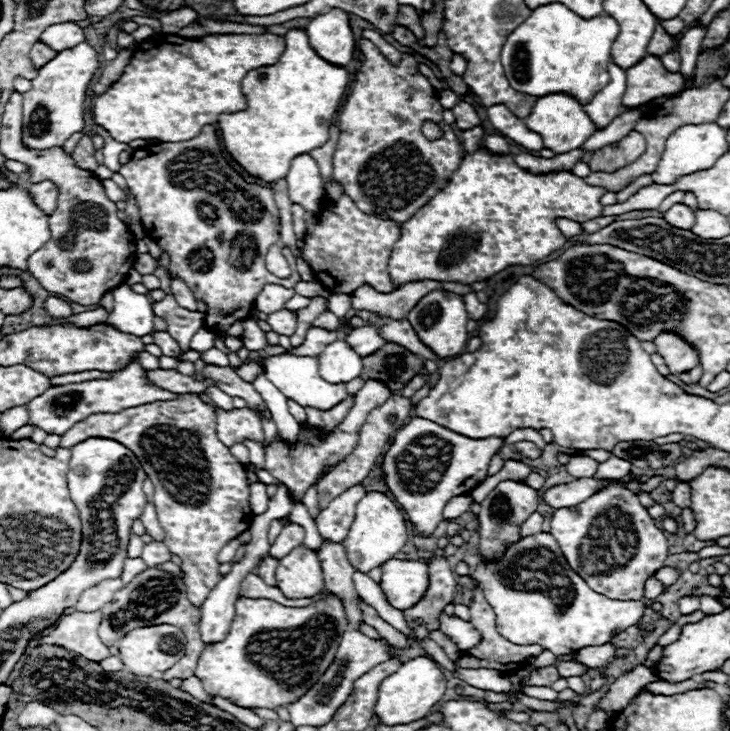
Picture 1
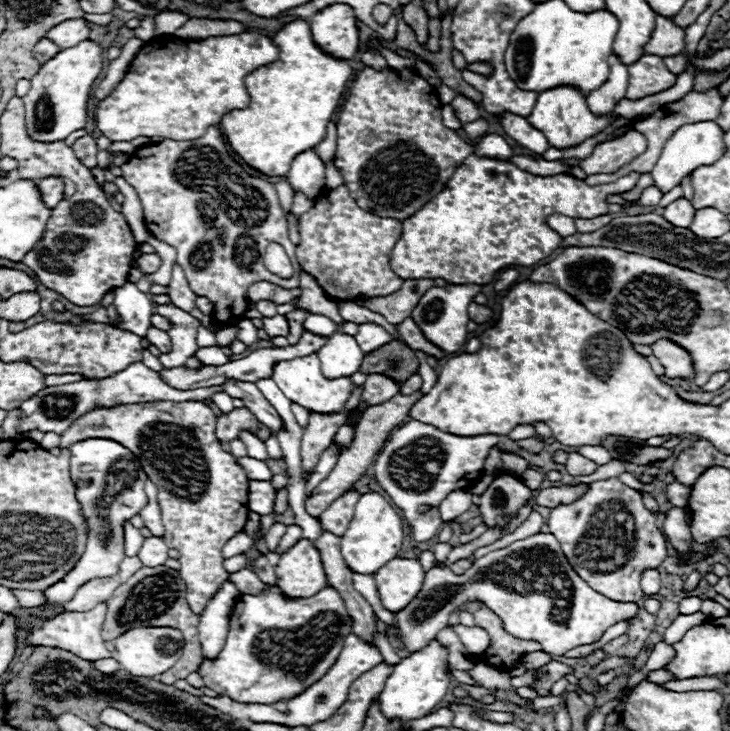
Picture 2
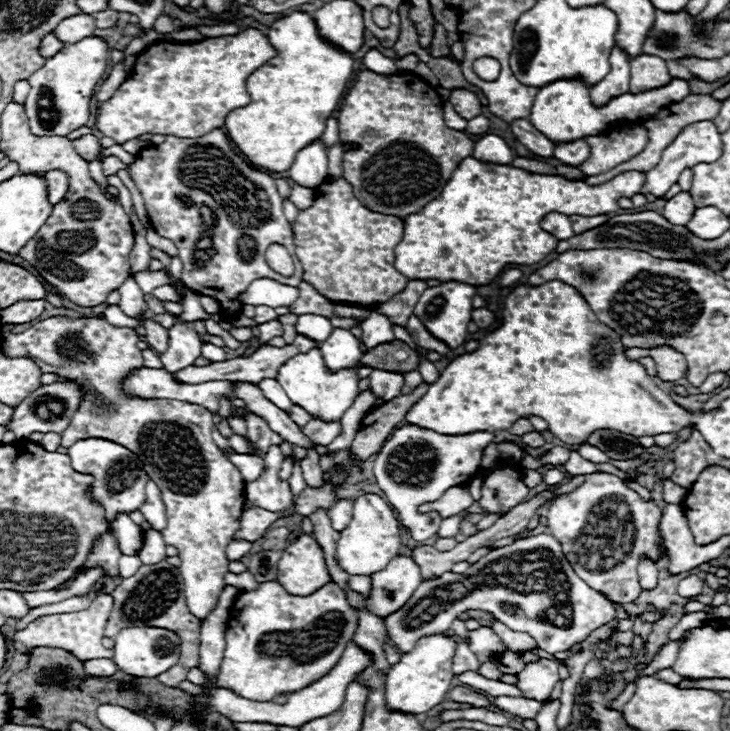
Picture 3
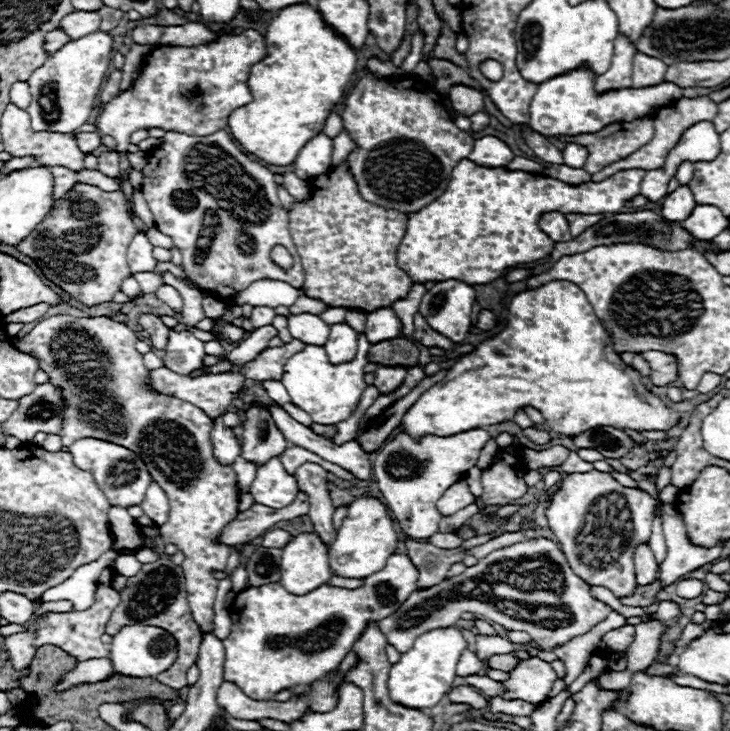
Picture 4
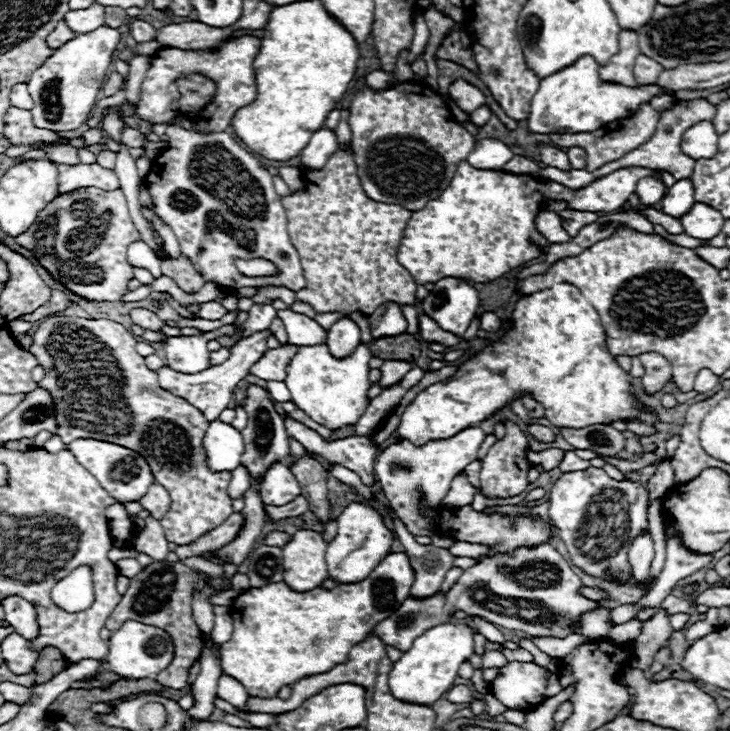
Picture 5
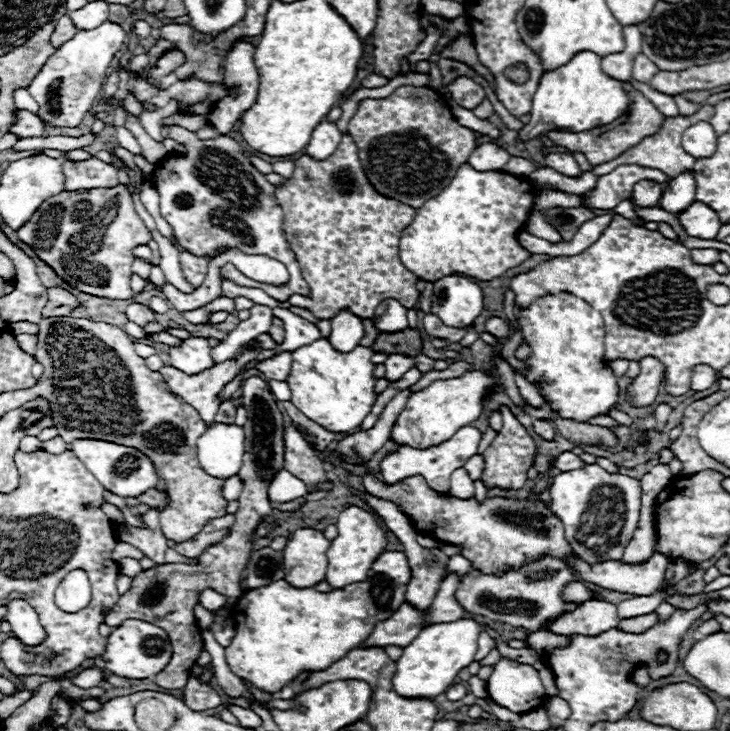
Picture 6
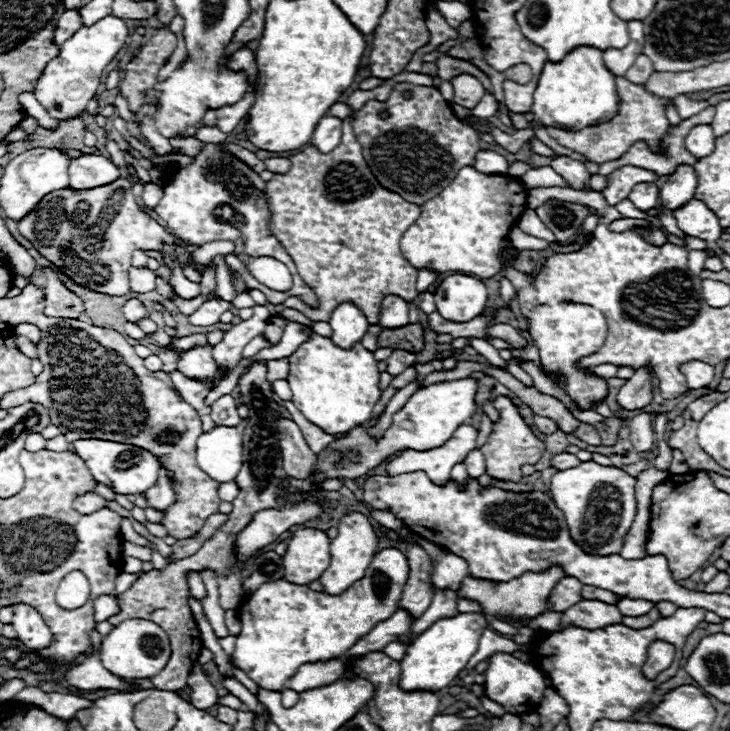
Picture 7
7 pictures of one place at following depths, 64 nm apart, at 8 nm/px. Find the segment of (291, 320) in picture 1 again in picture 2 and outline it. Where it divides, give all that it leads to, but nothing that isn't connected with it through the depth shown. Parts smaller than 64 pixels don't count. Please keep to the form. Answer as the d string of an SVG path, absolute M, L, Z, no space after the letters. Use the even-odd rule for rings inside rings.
M274 316L274 318L264 318L264 332L270 336L270 338L274 338L274 336L284 336L284 334L288 334L288 322L286 322L286 318L284 316Z

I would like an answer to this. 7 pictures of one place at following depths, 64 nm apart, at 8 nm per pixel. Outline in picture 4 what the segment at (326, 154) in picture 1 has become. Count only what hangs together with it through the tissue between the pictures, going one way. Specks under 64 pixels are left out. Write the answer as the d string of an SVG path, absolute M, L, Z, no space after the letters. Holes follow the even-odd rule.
M332 112L332 114L326 118L324 132L326 132L330 138L336 138L336 136L340 134L340 130L342 130L342 118L340 118L340 114Z

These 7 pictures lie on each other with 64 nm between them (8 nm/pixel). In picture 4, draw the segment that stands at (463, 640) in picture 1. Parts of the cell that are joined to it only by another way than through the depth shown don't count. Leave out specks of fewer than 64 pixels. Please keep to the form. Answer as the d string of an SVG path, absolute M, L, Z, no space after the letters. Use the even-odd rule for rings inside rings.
M476 636L476 654L478 658L488 658L492 654L508 654L514 650L514 644L500 636Z

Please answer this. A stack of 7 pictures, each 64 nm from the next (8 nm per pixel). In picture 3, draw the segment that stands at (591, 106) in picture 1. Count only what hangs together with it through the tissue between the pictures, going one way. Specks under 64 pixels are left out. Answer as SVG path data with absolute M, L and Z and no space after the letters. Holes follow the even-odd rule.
M614 46L610 54L610 72L590 88L594 104L606 104L610 98L628 92L630 88L630 56Z

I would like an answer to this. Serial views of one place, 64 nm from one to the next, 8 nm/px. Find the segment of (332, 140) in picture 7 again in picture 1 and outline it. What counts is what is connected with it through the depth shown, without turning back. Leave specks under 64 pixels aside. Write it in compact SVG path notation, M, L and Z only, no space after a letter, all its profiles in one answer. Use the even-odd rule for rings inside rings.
M300 154L292 160L292 166L286 174L290 200L302 204L306 210L318 210L324 198L324 184L320 168L310 154Z

